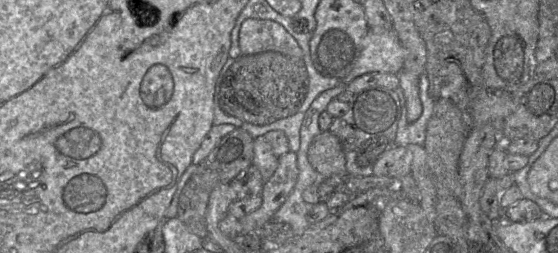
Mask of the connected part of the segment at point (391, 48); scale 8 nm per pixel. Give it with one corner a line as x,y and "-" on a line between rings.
369,28
357,62
341,83
347,85
355,78
371,72
398,75
404,69
405,57
406,50
393,28

